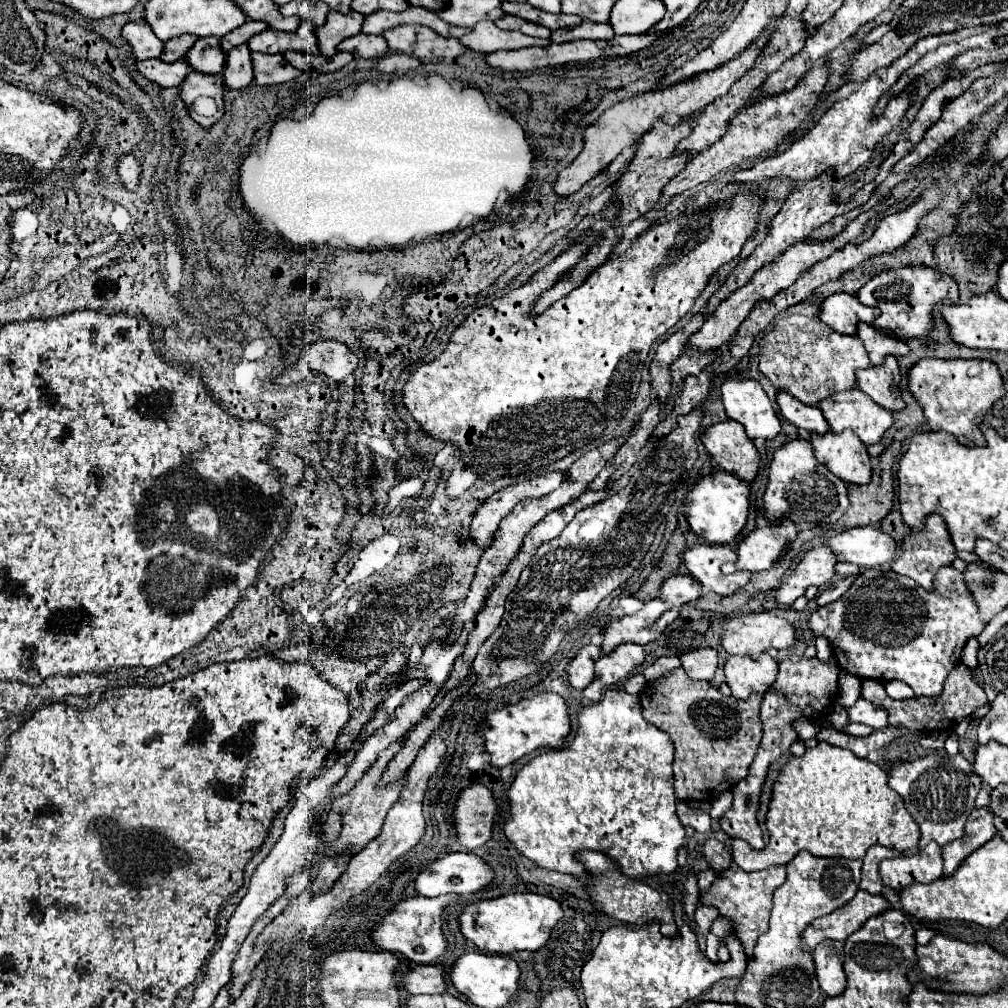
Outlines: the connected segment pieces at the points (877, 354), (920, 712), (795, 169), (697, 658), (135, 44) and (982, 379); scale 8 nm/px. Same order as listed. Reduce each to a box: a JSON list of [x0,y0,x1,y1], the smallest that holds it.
[[858,324,910,366],[862,662,988,732],[734,28,980,182],[680,648,718,680],[122,22,164,60],[908,358,1006,446]]

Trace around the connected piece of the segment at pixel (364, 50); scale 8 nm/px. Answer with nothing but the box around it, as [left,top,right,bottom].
[338,34,388,58]

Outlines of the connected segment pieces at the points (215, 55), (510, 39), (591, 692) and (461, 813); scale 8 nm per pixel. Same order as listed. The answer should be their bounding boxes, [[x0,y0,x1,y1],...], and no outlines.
[[186,36,226,74],[460,20,552,52],[584,644,646,702],[456,784,498,850]]

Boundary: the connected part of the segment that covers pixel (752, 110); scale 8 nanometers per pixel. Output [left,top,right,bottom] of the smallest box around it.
[662,64,828,202]

